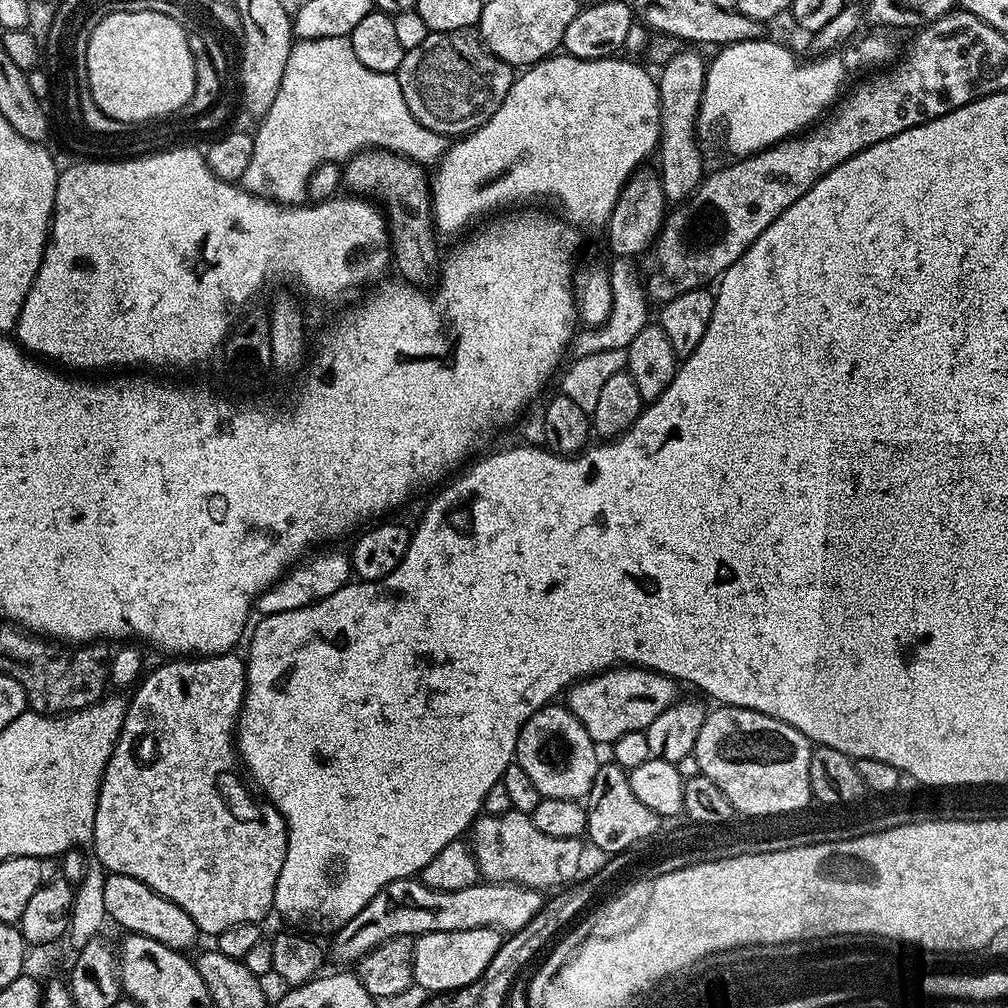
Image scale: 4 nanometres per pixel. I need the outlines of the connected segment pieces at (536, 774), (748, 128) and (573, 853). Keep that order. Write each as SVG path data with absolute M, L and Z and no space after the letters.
M552 702L539 710L525 722L520 730L520 737L516 739L515 763L526 770L526 775L532 779L534 786L538 786L541 797L562 798L563 800L583 801L587 797L588 791L594 786L594 778L598 774L602 760L596 757L598 745L595 740L586 734L586 726L578 722L578 718L566 706L559 708L559 703Z
M861 35L839 54L812 60L799 60L786 45L775 44L771 38L721 47L708 66L700 103L699 135L720 136L732 158L743 158L809 131L841 99L848 72L859 68L876 70L889 63L891 35L876 35L880 36Z
M511 810L497 816L481 814L470 829L471 836L470 847L476 865L489 884L521 884L527 888L560 890L581 875L585 845L579 839L550 838L550 834L542 834L527 812Z

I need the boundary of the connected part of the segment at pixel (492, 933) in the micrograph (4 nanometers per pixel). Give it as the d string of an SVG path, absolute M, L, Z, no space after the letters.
M495 928L454 930L453 932L425 932L415 937L412 946L412 979L430 994L447 994L470 986L490 966L490 958L498 954L501 933Z

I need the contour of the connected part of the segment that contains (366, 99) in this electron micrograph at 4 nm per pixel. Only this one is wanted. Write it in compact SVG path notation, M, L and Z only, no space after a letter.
M318 38L293 43L286 74L282 74L282 86L278 86L274 103L264 116L259 117L257 124L260 125L252 136L250 163L239 183L250 194L278 204L305 203L308 200L307 182L316 167L332 161L347 162L365 149L384 149L418 165L435 166L450 147L449 137L422 126L414 114L410 114L410 106L406 106L406 98L402 98L402 86L393 73L366 70L366 66L358 62L348 38Z

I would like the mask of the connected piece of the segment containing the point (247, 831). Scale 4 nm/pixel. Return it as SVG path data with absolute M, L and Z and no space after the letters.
M225 654L199 658L172 658L167 662L169 664L154 669L152 673L149 671L135 685L136 693L131 693L120 737L110 754L104 777L101 778L90 848L91 851L96 851L96 860L105 868L103 870L105 873L126 874L126 878L134 878L150 886L150 890L162 894L162 898L174 902L174 906L182 906L182 910L186 910L186 914L194 918L197 933L204 935L205 932L209 938L215 938L222 930L230 930L230 926L260 924L263 916L273 911L278 874L282 874L282 862L286 862L288 827L275 806L264 798L256 800L257 793L240 781L242 764L238 759L236 725L240 718L240 708L244 704L244 691L248 681L245 661L241 657L239 660L236 654Z

